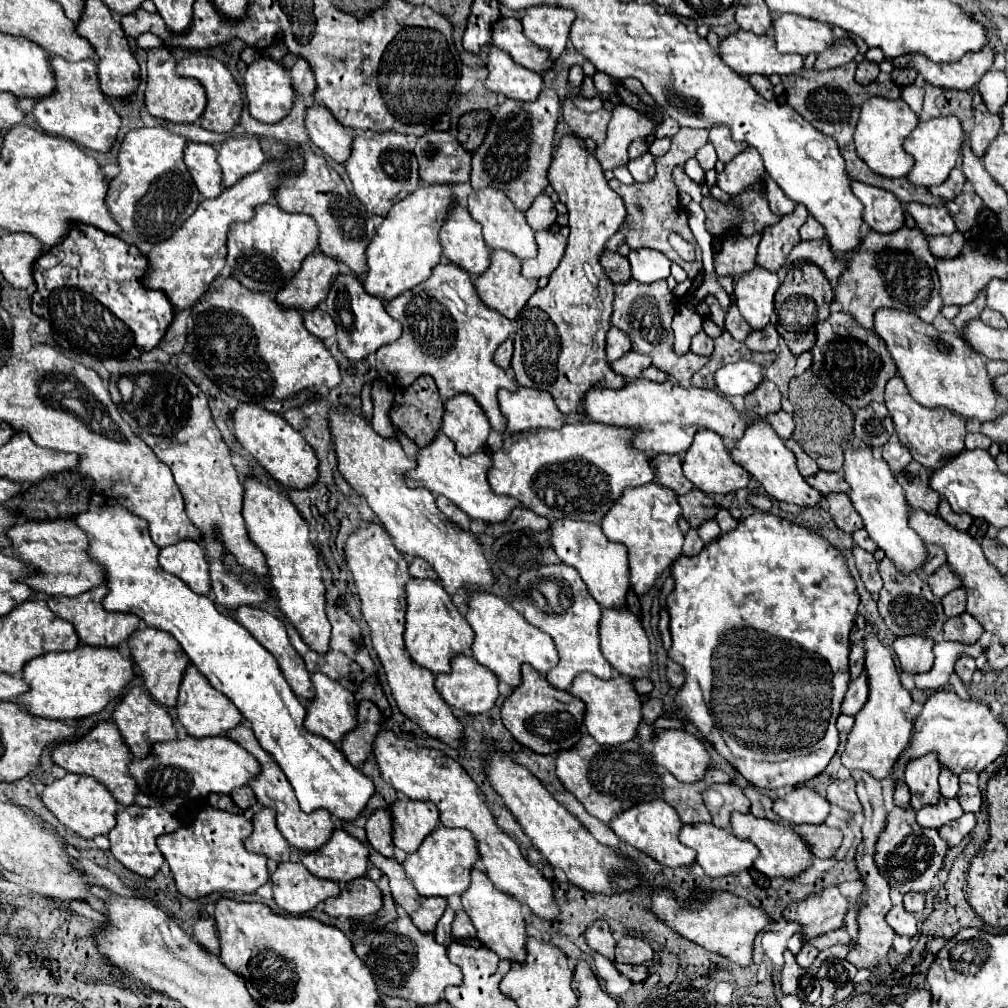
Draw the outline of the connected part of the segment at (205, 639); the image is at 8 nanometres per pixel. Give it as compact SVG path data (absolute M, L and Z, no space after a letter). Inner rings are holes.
M93 494L87 512L77 514L73 518L73 522L89 538L89 548L87 548L89 560L95 562L97 566L101 566L101 570L105 572L105 586L109 588L109 592L103 596L103 608L117 610L117 612L131 612L131 614L139 616L141 620L145 620L147 626L165 630L179 642L179 646L185 650L185 654L197 666L197 670L203 676L207 676L211 686L217 688L219 692L223 692L239 708L239 712L245 716L245 720L251 722L251 728L253 728L259 744L281 766L283 774L291 782L291 786L297 794L297 800L305 812L313 812L317 808L327 808L339 820L351 822L353 818L357 818L361 814L361 810L365 808L367 800L371 798L371 794L375 792L373 782L359 768L351 766L333 742L329 742L327 738L321 738L317 734L311 734L303 728L305 706L299 702L299 698L293 694L293 690L285 682L285 678L277 666L277 660L265 648L261 648L257 644L257 640L239 622L235 622L227 614L221 614L207 596L195 594L183 580L163 572L163 568L157 562L159 546L155 546L149 536L147 520L127 512L119 504L113 504L113 500L109 500L105 496Z

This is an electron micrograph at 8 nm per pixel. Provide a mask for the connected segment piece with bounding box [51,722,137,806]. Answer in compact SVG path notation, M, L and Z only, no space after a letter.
M97 722L83 738L73 740L73 742L61 742L51 752L51 758L57 766L65 768L67 772L95 778L99 784L103 784L113 794L113 798L121 806L133 804L133 796L137 794L137 788L135 788L135 780L131 780L131 776L127 776L127 764L131 762L131 752L127 752L115 724Z

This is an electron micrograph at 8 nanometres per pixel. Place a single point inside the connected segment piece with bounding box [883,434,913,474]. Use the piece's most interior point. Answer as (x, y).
(898, 456)

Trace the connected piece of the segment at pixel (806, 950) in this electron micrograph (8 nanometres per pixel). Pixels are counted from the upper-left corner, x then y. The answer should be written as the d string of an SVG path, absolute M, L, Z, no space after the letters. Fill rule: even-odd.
M805 942L803 948L801 948L801 952L797 954L797 962L799 962L803 968L807 968L807 966L813 964L813 960L817 958L817 954L819 954L819 950L815 950L809 942Z

